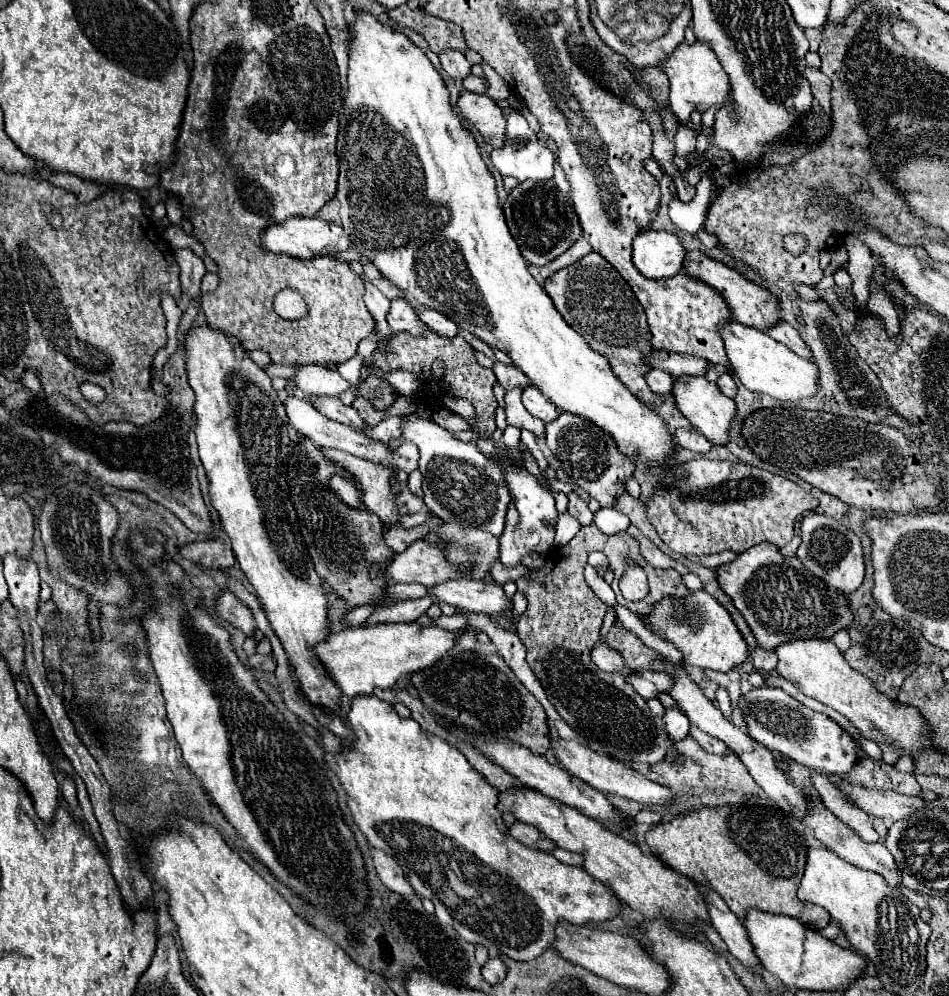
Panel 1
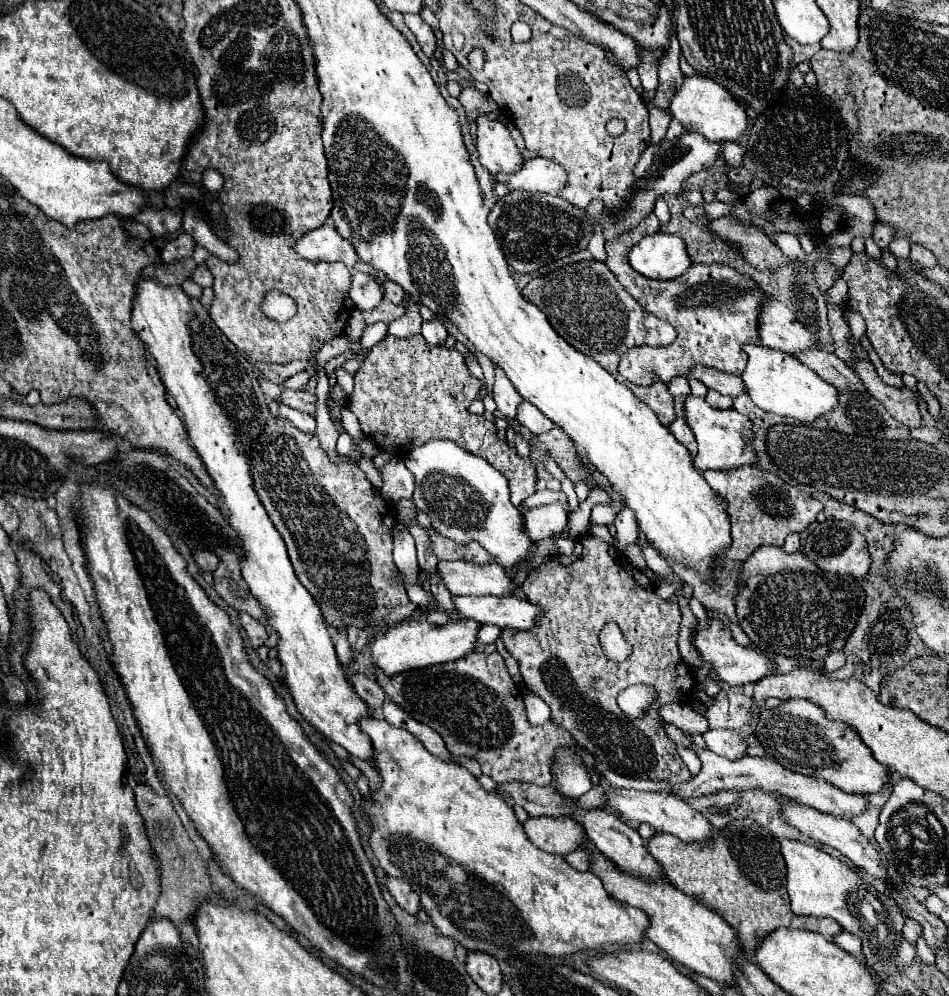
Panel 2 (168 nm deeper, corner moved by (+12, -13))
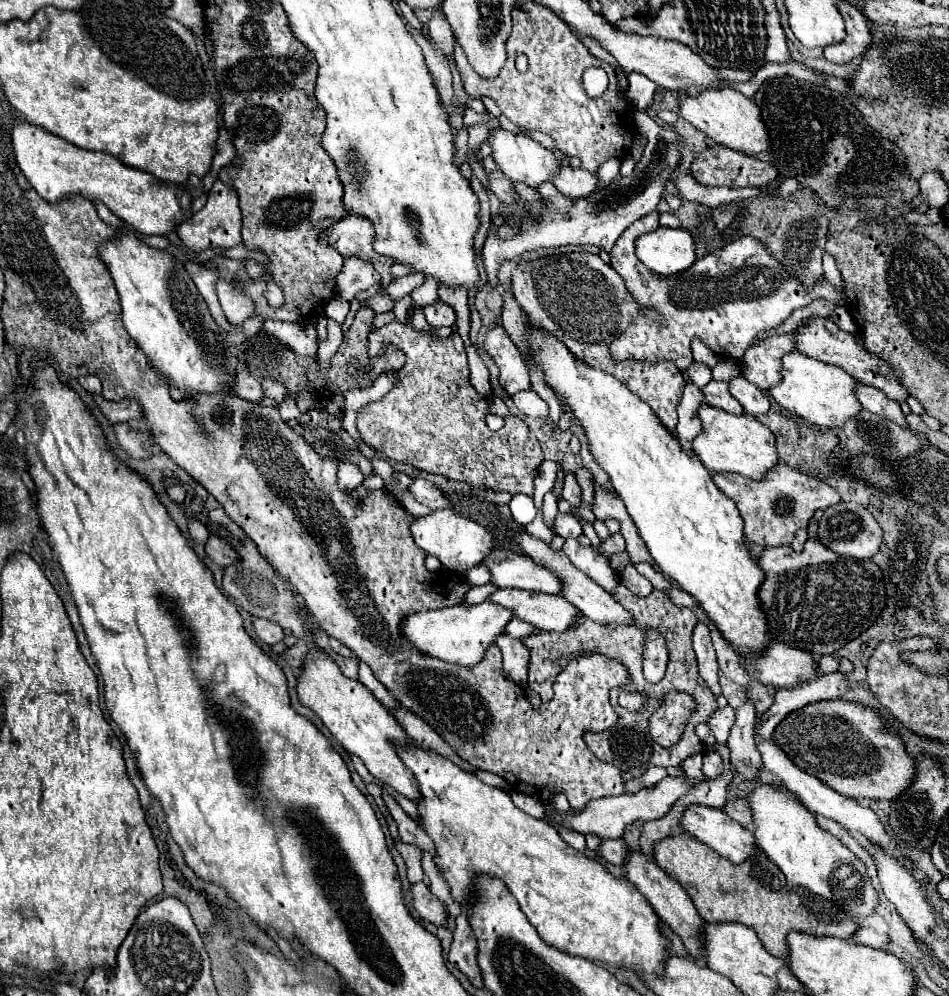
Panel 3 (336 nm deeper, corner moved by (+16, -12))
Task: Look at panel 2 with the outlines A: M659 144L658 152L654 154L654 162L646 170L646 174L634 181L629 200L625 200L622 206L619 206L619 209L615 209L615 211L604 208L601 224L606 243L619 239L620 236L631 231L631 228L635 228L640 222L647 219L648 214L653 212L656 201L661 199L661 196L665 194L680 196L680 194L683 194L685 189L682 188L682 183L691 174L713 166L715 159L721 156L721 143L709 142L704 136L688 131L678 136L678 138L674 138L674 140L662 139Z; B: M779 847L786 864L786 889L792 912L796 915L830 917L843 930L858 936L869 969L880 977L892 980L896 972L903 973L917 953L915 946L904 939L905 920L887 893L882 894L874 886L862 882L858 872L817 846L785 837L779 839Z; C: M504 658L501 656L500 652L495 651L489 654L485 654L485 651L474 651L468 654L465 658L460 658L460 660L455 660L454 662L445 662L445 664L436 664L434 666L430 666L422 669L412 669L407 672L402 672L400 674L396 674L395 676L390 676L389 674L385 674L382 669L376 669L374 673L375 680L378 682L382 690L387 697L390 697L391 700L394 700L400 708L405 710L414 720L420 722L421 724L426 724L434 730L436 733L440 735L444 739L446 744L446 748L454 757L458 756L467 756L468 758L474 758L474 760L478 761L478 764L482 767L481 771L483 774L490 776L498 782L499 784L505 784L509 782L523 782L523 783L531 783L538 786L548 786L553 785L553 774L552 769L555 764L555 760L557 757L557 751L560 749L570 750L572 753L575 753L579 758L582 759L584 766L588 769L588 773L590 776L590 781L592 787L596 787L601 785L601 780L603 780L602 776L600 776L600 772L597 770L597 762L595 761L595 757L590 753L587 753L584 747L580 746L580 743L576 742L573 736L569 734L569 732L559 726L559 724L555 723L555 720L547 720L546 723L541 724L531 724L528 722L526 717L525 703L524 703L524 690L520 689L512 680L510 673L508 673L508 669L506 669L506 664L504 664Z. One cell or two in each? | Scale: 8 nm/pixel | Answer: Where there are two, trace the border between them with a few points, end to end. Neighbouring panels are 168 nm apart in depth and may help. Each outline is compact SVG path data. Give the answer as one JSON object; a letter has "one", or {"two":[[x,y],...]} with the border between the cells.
{"A":"one","B":"one","C":"one"}

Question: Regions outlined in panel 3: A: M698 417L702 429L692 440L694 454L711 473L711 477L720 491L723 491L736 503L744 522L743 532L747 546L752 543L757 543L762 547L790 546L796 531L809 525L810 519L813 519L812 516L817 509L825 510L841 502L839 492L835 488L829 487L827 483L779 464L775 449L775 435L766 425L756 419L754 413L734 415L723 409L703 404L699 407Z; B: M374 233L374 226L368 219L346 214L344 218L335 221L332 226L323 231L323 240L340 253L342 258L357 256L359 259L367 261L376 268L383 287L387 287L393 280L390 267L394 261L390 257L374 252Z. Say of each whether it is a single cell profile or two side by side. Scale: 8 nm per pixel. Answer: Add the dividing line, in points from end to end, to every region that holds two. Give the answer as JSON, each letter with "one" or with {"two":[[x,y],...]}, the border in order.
{"A":{"two":[[778,464],[775,464],[761,478],[750,478],[729,471],[719,471],[711,474]]},"B":"one"}

